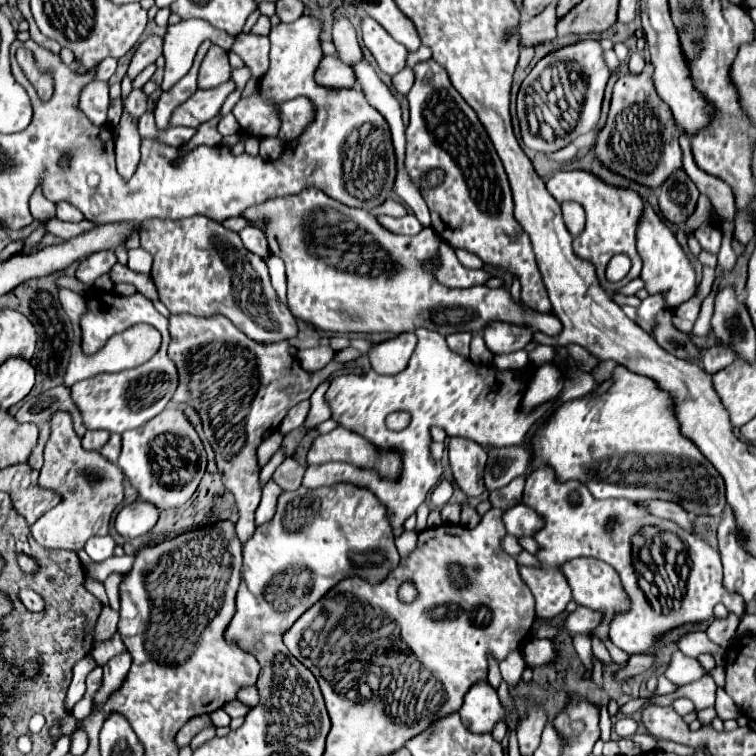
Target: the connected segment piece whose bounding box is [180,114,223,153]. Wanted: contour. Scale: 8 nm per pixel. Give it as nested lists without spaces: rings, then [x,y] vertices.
[[[218,114],[210,121],[202,123],[200,127],[196,127],[196,135],[194,135],[187,144],[180,148],[180,152],[188,153],[190,149],[194,149],[194,147],[198,147],[198,145],[206,145],[210,147],[219,145],[223,139],[221,134],[217,131],[217,125],[221,118],[222,116]]]

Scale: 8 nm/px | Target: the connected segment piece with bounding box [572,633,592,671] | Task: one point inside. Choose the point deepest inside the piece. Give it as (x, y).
(581, 642)

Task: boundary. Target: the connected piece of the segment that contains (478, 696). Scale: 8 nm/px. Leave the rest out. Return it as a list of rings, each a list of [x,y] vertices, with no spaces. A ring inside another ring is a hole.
[[[478,681],[472,685],[460,707],[462,723],[474,733],[488,733],[494,729],[496,721],[506,719],[496,689],[488,681]]]

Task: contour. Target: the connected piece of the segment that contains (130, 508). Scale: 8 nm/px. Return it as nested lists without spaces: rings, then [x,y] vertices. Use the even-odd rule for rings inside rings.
[[[136,499],[134,503],[120,509],[116,517],[116,531],[124,539],[128,537],[132,539],[148,533],[156,525],[156,521],[158,521],[158,509],[152,503]]]

